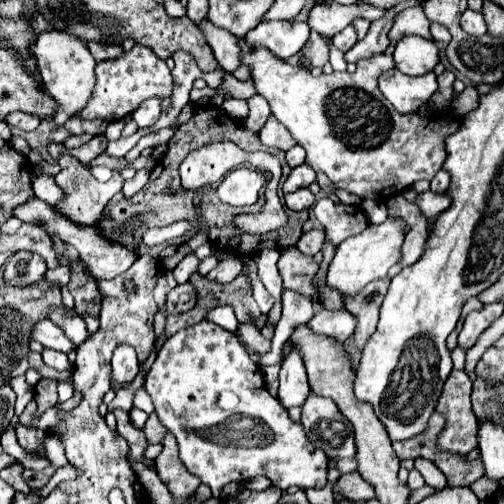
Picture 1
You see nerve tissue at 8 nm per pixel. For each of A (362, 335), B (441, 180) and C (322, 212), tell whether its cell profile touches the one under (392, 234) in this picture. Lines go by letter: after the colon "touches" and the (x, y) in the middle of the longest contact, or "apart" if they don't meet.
A: touches (364, 286)
B: apart
C: touches (354, 235)

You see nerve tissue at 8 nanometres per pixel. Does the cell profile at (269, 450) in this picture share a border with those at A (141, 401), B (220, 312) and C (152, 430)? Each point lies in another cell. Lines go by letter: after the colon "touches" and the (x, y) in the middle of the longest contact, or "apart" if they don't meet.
A: touches (150, 397)
B: touches (223, 327)
C: touches (160, 421)

